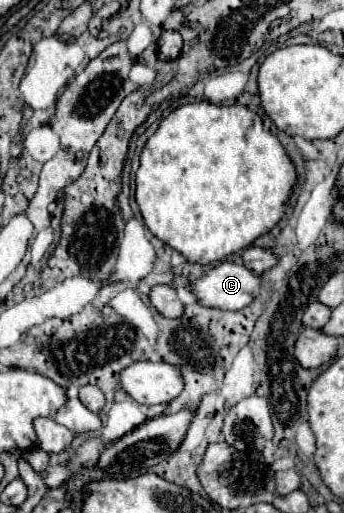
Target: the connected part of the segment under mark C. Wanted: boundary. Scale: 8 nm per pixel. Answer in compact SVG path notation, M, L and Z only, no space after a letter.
M220 262L190 282L192 292L204 306L240 310L260 294L260 278L242 264Z

